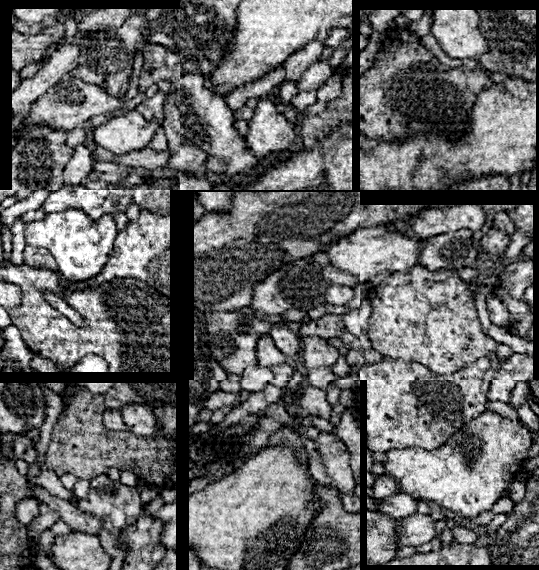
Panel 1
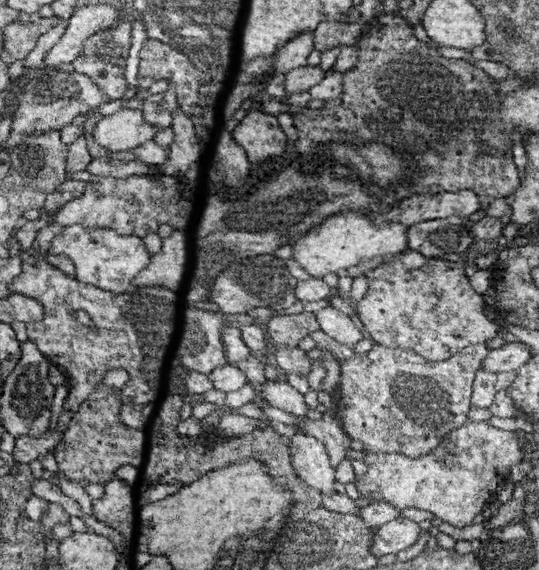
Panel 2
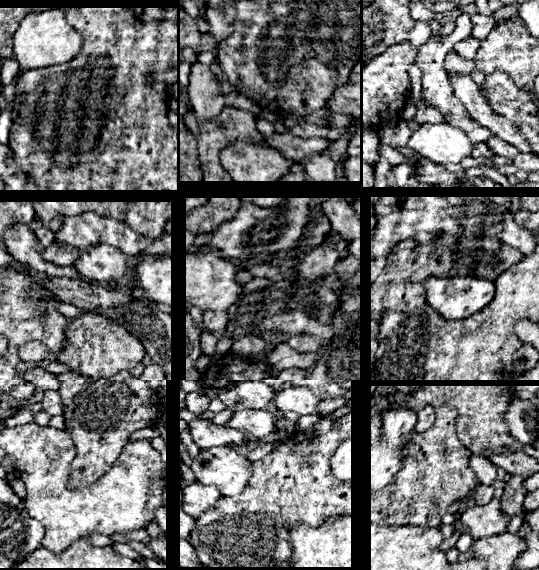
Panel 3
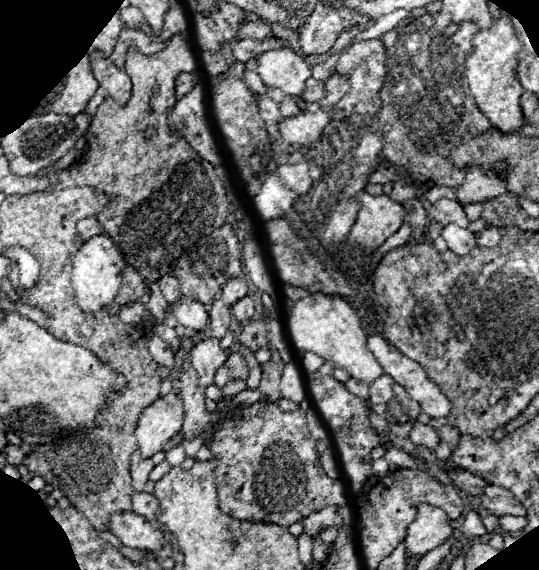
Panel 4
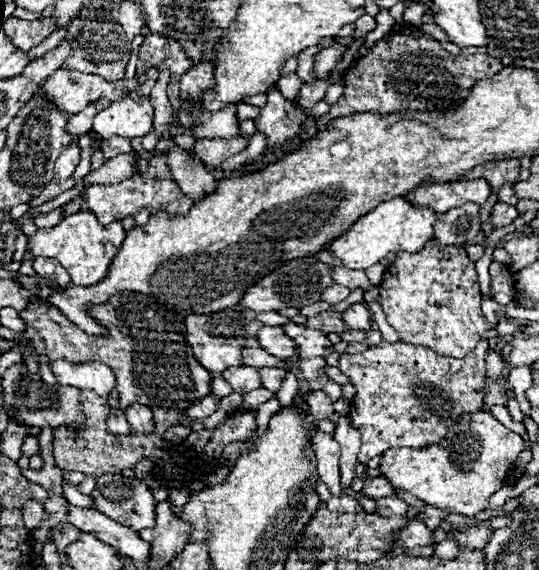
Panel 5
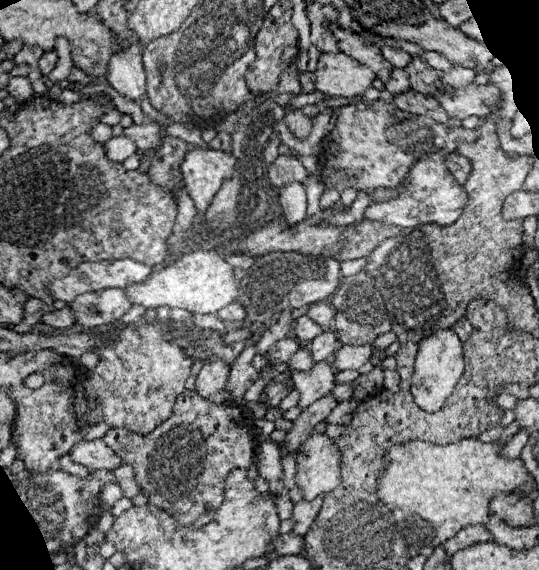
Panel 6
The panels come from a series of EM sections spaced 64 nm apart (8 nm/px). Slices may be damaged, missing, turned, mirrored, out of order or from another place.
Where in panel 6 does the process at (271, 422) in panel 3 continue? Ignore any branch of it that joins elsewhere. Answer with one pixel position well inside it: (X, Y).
(316, 414)

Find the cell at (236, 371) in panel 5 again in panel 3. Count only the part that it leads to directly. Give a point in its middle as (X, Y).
(302, 402)

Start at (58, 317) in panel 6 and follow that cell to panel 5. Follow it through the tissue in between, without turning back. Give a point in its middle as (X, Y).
(502, 214)

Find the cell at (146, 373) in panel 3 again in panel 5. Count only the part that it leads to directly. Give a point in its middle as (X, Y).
(358, 317)

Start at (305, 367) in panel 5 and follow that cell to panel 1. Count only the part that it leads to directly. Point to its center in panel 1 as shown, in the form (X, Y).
(324, 379)

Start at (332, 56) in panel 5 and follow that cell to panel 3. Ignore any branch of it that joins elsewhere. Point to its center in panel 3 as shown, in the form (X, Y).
(204, 96)

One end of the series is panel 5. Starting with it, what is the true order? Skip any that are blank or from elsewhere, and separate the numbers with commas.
5, 1, 2, 4, 6, 3

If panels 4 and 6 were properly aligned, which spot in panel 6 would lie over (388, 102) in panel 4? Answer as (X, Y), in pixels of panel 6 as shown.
(241, 59)

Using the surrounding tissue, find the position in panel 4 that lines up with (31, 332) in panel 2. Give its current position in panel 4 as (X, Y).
(105, 104)

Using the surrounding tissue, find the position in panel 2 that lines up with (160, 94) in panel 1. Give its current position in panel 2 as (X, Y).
(163, 87)

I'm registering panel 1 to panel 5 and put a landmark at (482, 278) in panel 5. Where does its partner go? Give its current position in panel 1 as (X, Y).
(480, 300)

